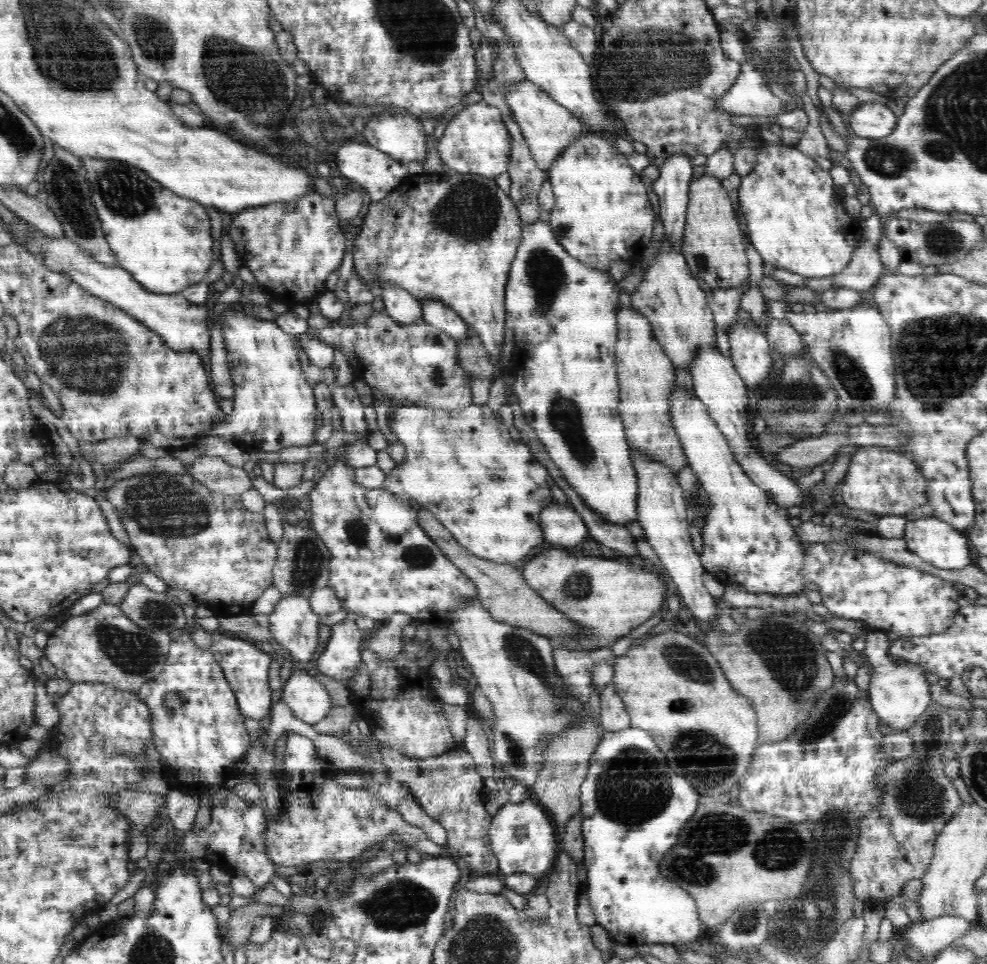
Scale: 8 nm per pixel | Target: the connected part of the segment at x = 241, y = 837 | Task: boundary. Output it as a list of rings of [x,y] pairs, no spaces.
[[[229,795],[224,804],[212,806],[210,809],[211,820],[206,828],[202,828],[199,832],[187,831],[184,837],[179,840],[176,851],[184,852],[184,856],[188,856],[188,858],[200,858],[200,860],[217,866],[229,874],[232,874],[236,869],[242,870],[255,886],[255,892],[258,892],[265,884],[270,882],[278,867],[270,861],[270,857],[266,853],[266,847],[262,842],[262,832],[266,830],[268,820],[264,805],[262,803],[247,803],[238,796]]]

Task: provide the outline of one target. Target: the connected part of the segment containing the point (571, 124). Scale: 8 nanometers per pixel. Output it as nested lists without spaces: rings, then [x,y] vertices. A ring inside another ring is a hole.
[[[528,79],[508,88],[504,102],[510,107],[512,117],[520,126],[520,131],[528,143],[536,165],[545,173],[550,170],[552,164],[556,164],[557,156],[560,156],[564,149],[572,142],[576,142],[578,138],[582,138],[581,120],[574,117],[564,106],[554,101],[544,89]]]

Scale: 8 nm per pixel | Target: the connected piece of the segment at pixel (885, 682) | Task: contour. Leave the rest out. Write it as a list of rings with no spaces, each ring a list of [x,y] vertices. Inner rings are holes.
[[[881,630],[868,631],[864,655],[872,667],[868,689],[868,697],[873,712],[880,718],[887,730],[905,731],[916,724],[916,720],[926,712],[931,705],[930,683],[926,667],[918,664],[900,664],[894,662],[889,650],[889,640],[886,632]]]

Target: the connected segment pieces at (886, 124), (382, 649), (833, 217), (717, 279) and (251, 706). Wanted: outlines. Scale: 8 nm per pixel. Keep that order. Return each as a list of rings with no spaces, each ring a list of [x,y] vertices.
[[[878,102],[862,103],[849,115],[850,132],[854,132],[855,136],[868,139],[890,136],[899,120],[888,106]]]
[[[396,612],[390,616],[388,625],[378,630],[372,638],[368,638],[367,648],[374,652],[385,664],[390,660],[394,660],[406,643],[402,636],[402,631],[405,626],[416,625],[417,620],[413,620],[404,612]]]
[[[766,143],[757,158],[754,170],[741,178],[738,191],[739,206],[750,231],[751,244],[761,254],[762,260],[807,278],[832,277],[842,272],[848,266],[861,236],[858,221],[844,209],[829,172],[818,166],[817,158],[802,153],[795,146]]]
[[[703,175],[689,186],[684,242],[679,252],[684,256],[693,276],[702,278],[711,289],[730,290],[749,280],[747,248],[740,231],[734,206],[721,180]]]
[[[213,632],[210,636],[210,652],[216,658],[234,691],[240,715],[246,719],[261,721],[271,714],[272,691],[269,686],[268,668],[274,661],[273,654],[265,654],[248,639],[226,637]]]

